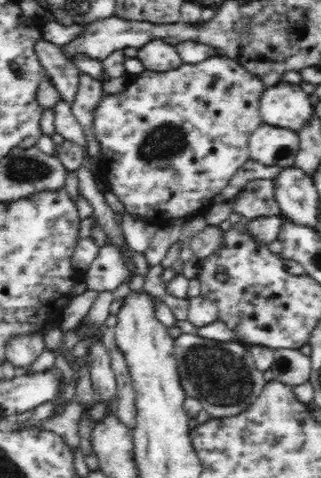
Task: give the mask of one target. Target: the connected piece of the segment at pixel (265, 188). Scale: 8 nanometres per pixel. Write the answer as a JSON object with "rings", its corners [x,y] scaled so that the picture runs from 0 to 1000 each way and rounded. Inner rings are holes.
{"rings":[[[850,374],[776,379],[723,423],[729,423],[723,446],[748,444],[773,458],[879,448],[869,425],[854,414]]]}

